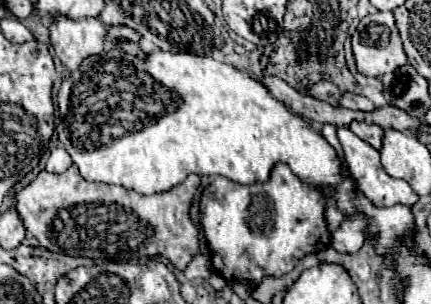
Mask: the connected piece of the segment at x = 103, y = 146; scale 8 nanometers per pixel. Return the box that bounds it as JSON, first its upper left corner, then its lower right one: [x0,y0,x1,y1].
[54,47,414,253]

